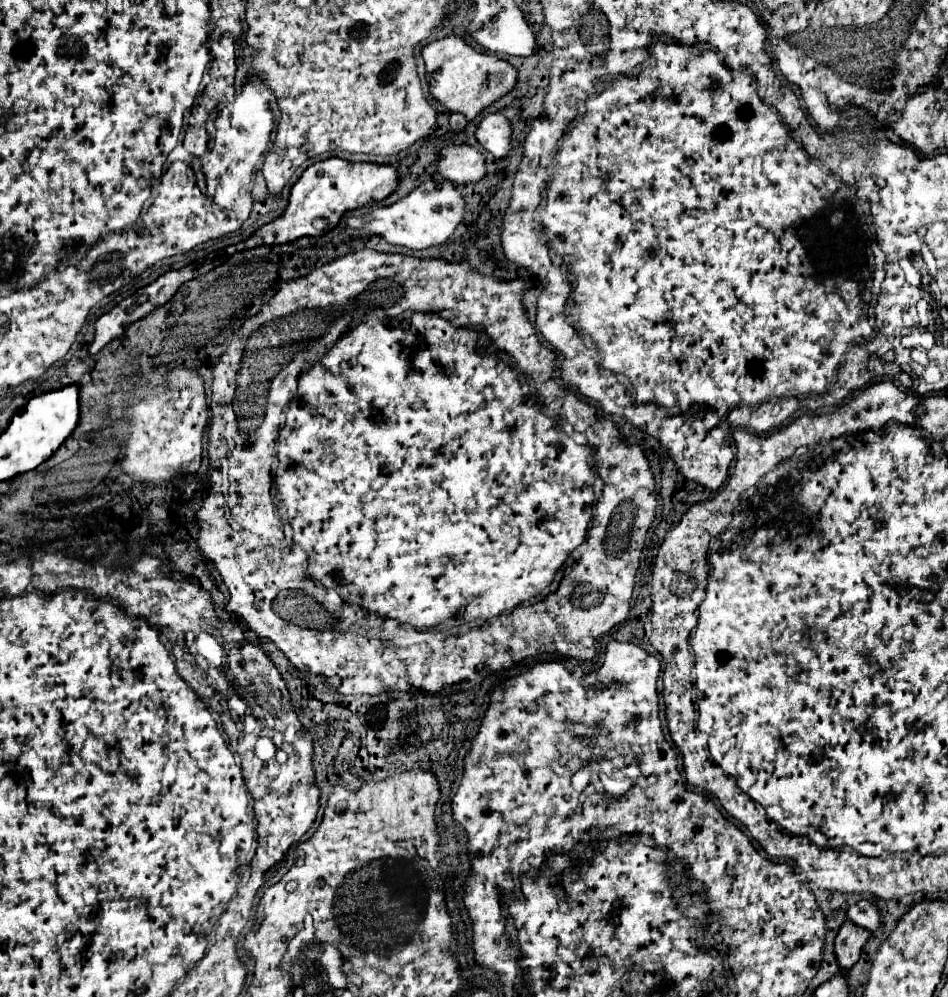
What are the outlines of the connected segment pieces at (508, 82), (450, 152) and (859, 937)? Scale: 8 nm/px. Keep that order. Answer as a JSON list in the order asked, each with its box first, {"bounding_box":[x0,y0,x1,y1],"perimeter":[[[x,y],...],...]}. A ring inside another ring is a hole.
[{"bounding_box":[422,36,518,120],"perimeter":[[[448,36],[426,44],[422,48],[422,58],[426,62],[426,78],[432,96],[450,112],[460,112],[468,120],[474,120],[484,108],[506,96],[518,80],[518,70],[508,60],[474,50],[462,36]]]},{"bounding_box":[438,144,486,184],"perimeter":[[[452,144],[440,150],[438,172],[442,178],[454,184],[470,184],[486,176],[486,162],[476,148],[468,144]]]},{"bounding_box":[834,920,870,970],"perimeter":[[[846,920],[840,928],[840,932],[836,936],[836,944],[834,944],[838,966],[844,970],[852,968],[858,962],[868,938],[870,938],[870,932],[866,928]]]}]

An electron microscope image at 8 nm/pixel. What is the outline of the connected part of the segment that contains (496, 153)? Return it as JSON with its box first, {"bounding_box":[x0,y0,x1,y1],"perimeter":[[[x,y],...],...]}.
{"bounding_box":[476,114,512,158],"perimeter":[[[488,114],[480,122],[476,138],[494,158],[506,158],[512,150],[512,126],[504,114]]]}

